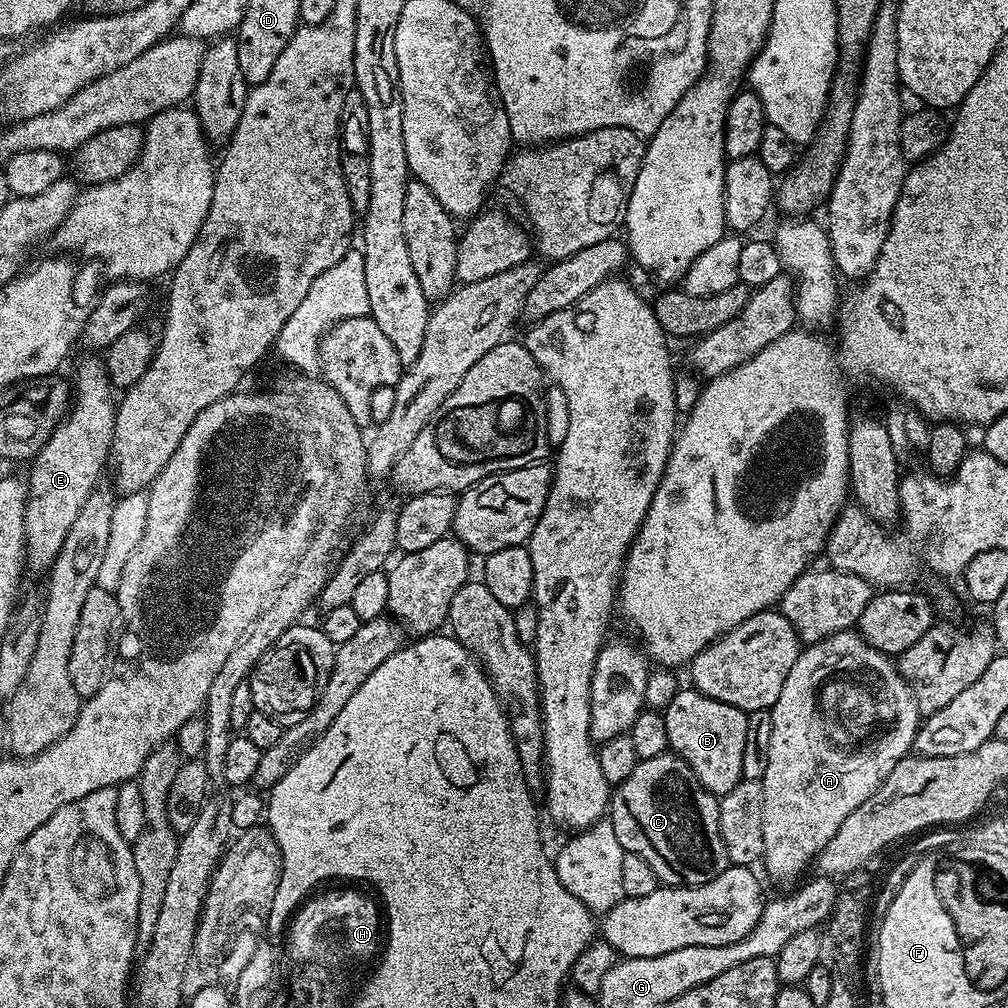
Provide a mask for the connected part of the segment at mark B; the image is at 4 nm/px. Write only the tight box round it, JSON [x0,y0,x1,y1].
[663,686,748,798]

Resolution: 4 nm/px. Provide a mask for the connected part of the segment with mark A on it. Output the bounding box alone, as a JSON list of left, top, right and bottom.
[762,630,922,884]

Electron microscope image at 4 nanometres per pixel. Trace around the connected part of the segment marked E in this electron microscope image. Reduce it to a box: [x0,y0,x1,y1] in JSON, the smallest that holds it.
[26,359,117,573]

